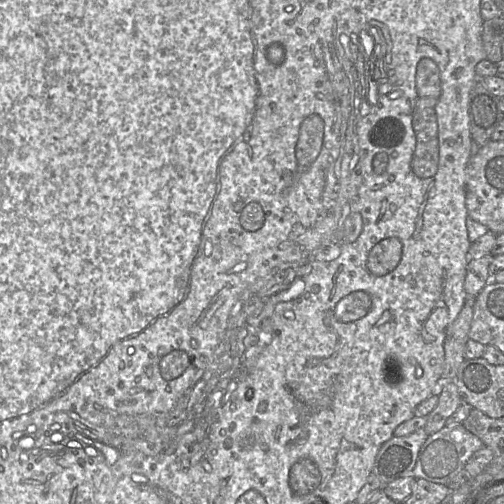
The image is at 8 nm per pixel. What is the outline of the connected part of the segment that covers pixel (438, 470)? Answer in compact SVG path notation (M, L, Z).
M449 422L439 431L428 435L422 444L412 476L430 482L445 484L461 472L474 452L483 447L483 442L461 423Z

